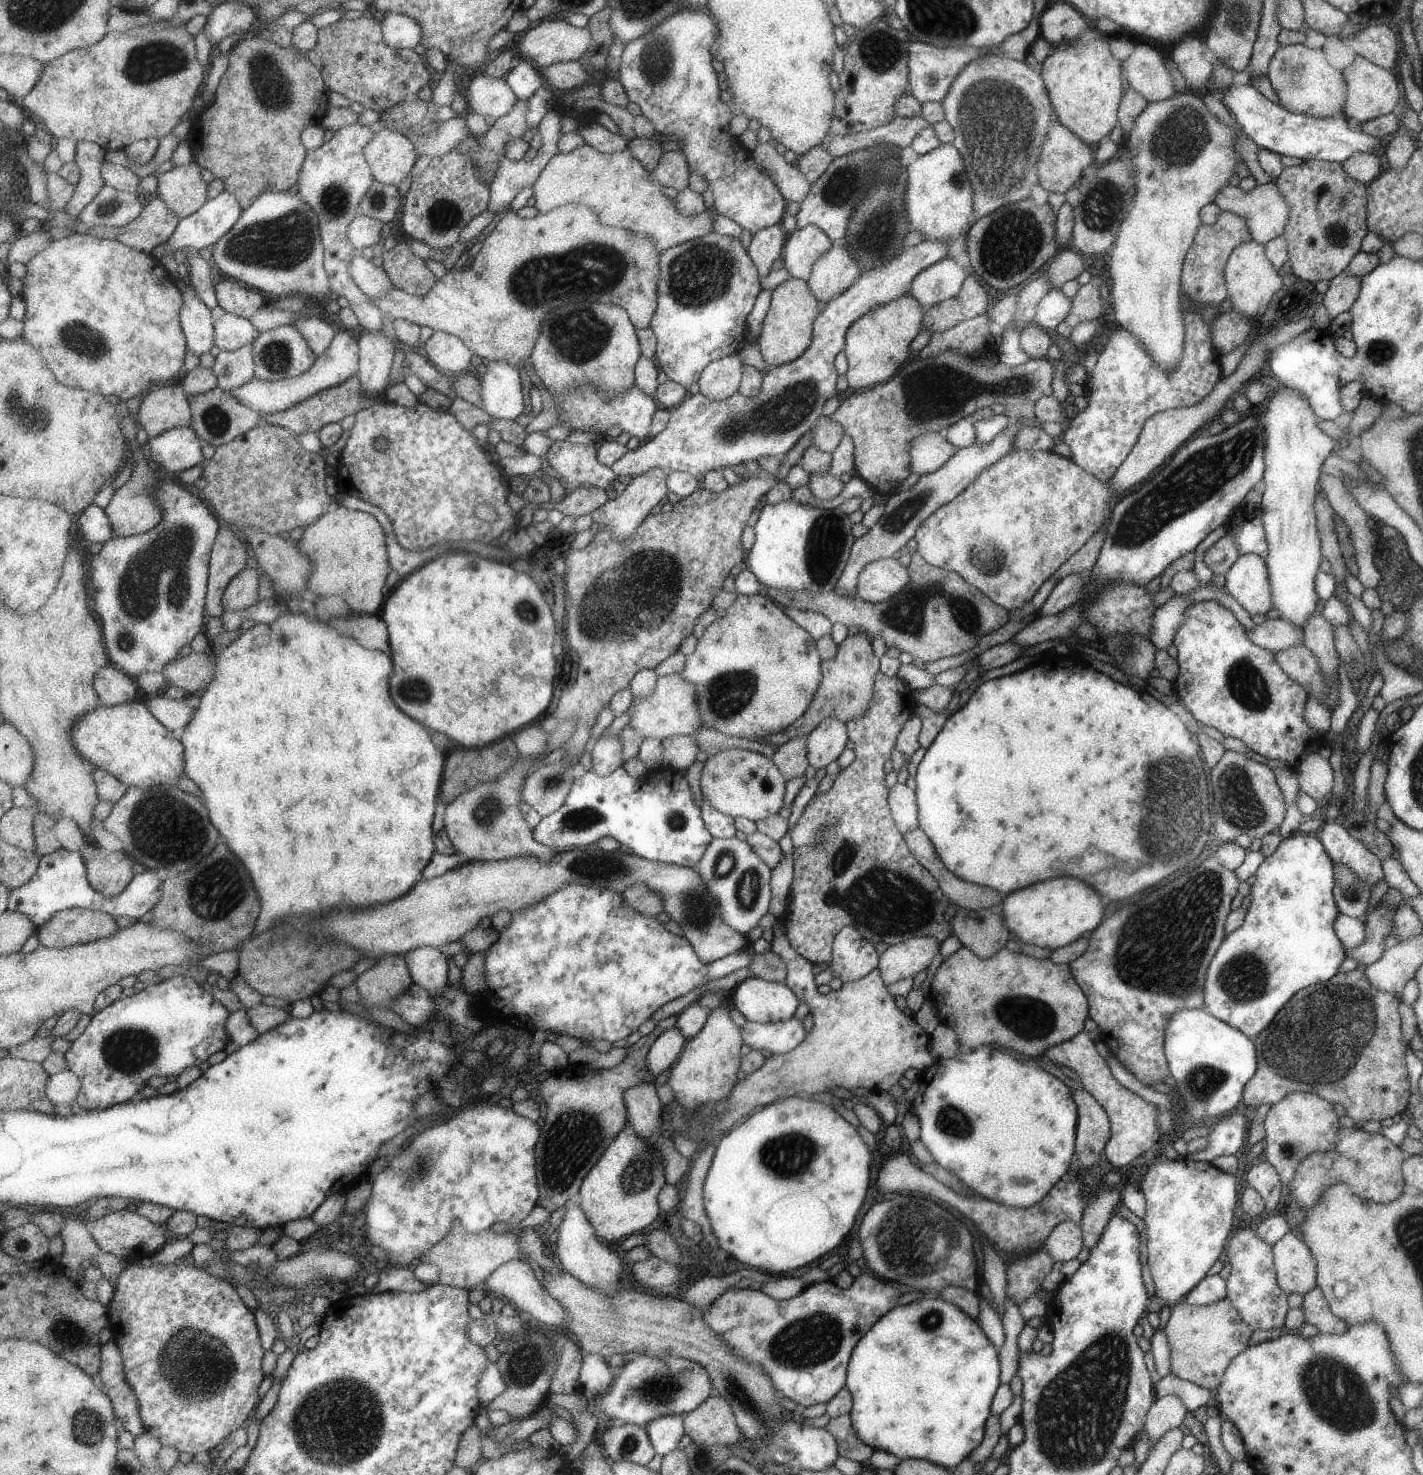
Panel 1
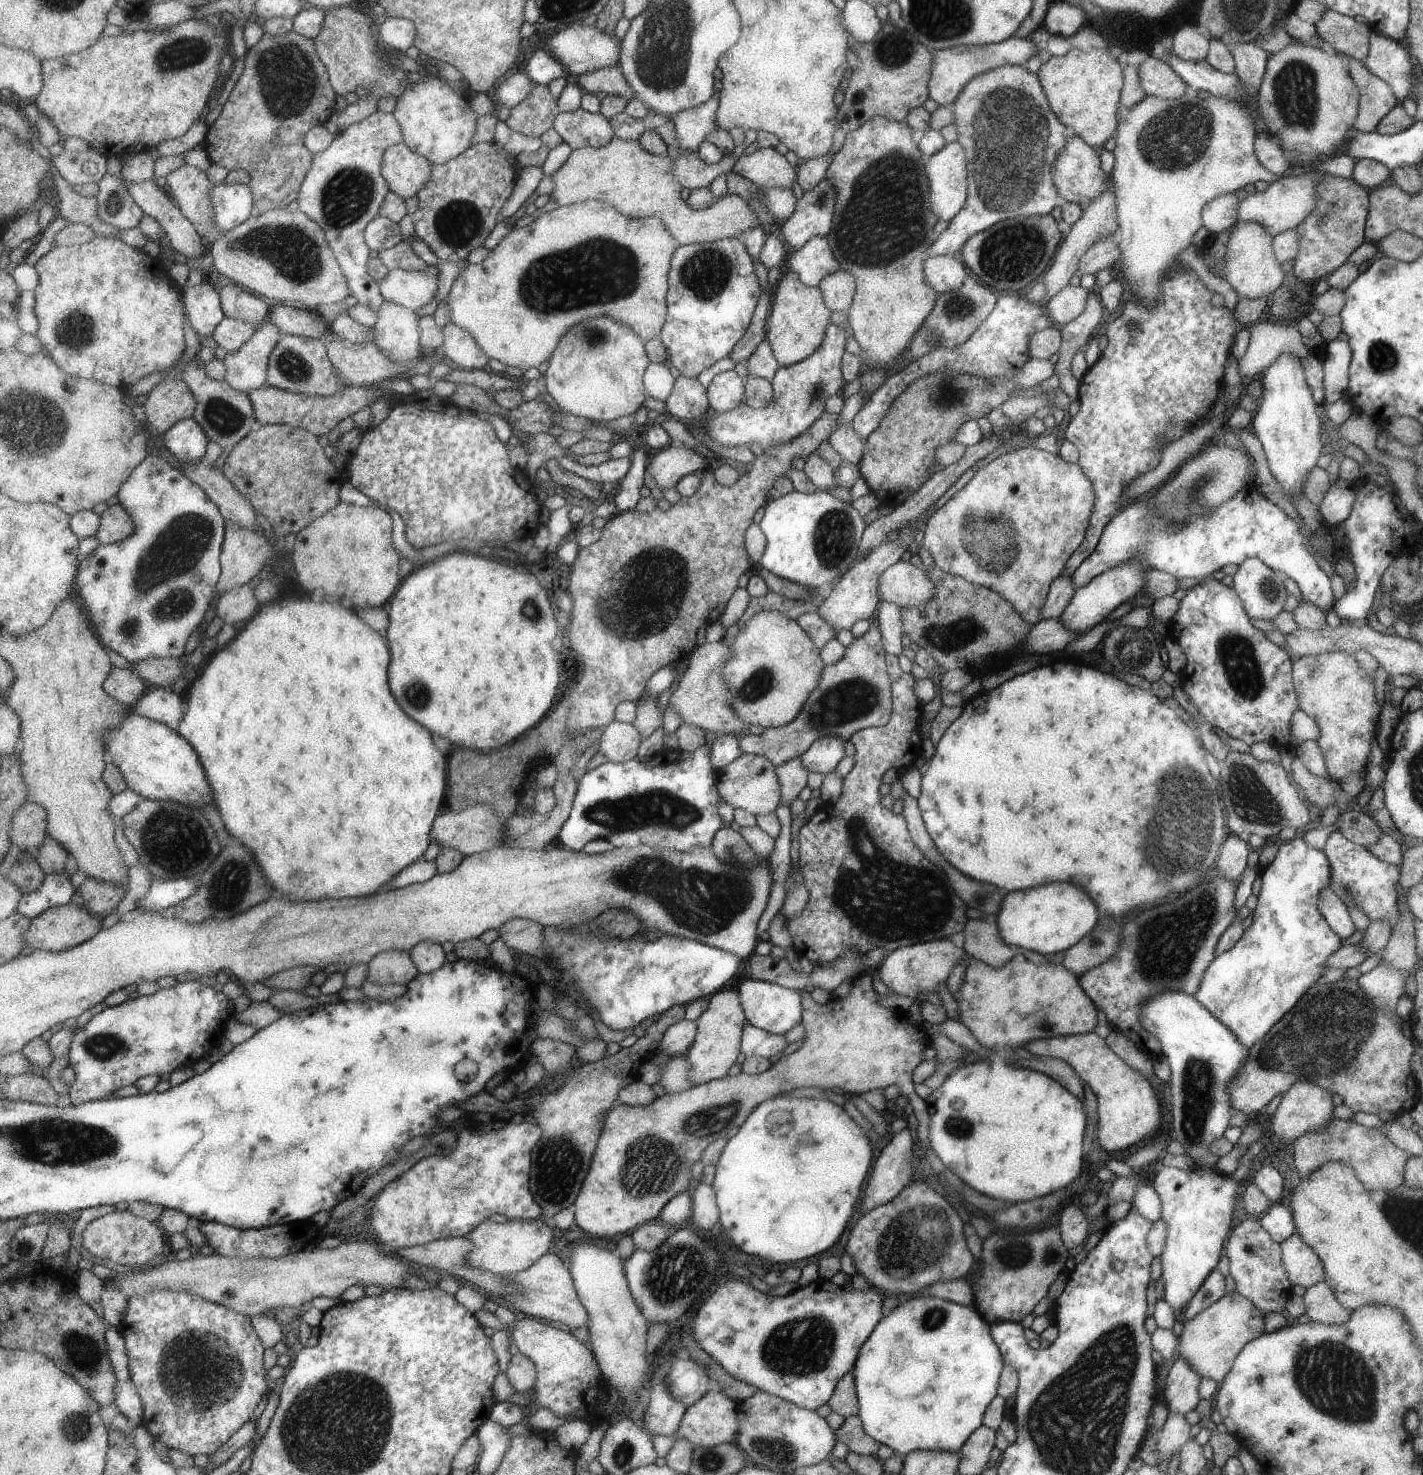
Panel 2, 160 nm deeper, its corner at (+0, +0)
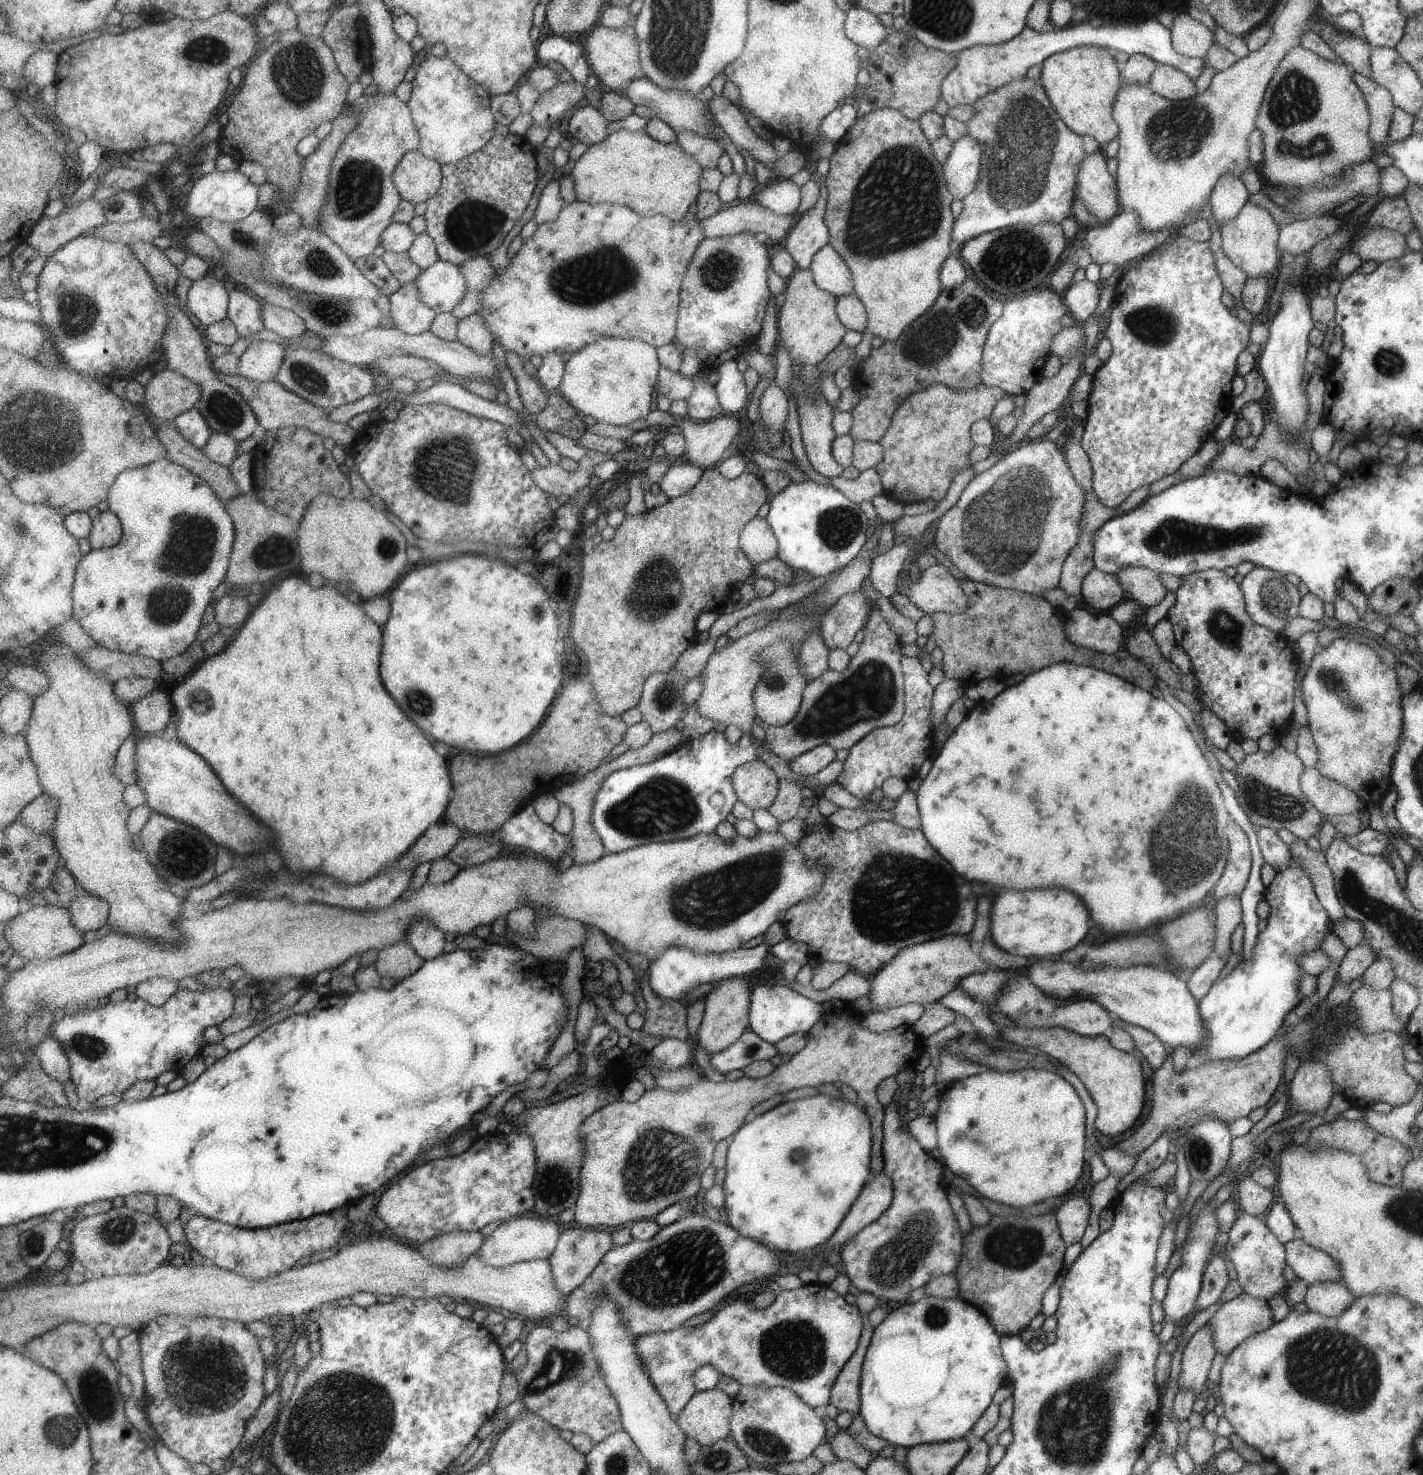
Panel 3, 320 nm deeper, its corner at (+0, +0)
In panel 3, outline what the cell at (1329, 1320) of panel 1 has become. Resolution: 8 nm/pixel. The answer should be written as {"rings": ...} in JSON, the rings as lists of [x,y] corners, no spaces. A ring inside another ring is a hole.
{"rings":[[[1325,1281],[1308,1285],[1303,1301],[1309,1311],[1332,1317],[1345,1311],[1353,1300],[1354,1296],[1346,1285]]]}

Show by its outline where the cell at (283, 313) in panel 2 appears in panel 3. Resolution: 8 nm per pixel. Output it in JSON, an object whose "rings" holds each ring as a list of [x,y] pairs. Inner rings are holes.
{"rings":[[[263,303],[262,315],[266,328],[285,340],[294,339],[307,332],[306,322],[291,309]]]}

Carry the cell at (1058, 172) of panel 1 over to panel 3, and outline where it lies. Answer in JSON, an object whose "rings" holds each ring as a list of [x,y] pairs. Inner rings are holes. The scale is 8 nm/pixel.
{"rings":[[[1096,148],[1082,158],[1075,187],[1076,199],[1082,200],[1093,218],[1104,225],[1117,216],[1117,193],[1115,180],[1107,174],[1105,158]]]}

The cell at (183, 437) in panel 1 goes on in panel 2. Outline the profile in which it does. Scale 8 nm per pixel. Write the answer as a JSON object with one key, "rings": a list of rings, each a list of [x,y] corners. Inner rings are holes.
{"rings":[[[195,417],[180,420],[163,433],[165,447],[180,463],[203,460],[210,441],[202,424]]]}

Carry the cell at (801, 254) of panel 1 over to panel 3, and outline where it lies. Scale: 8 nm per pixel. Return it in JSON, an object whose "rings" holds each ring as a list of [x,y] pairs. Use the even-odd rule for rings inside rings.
{"rings":[[[827,243],[822,246],[811,259],[809,270],[813,273],[814,283],[825,292],[831,293],[834,297],[854,294],[854,281],[846,261],[842,259],[838,252]]]}

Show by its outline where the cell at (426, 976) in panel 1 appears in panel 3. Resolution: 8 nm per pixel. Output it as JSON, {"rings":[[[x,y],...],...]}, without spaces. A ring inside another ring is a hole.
{"rings":[[[424,920],[415,923],[410,928],[407,940],[413,945],[419,956],[422,956],[426,961],[433,960],[444,953],[445,934],[431,921]]]}

